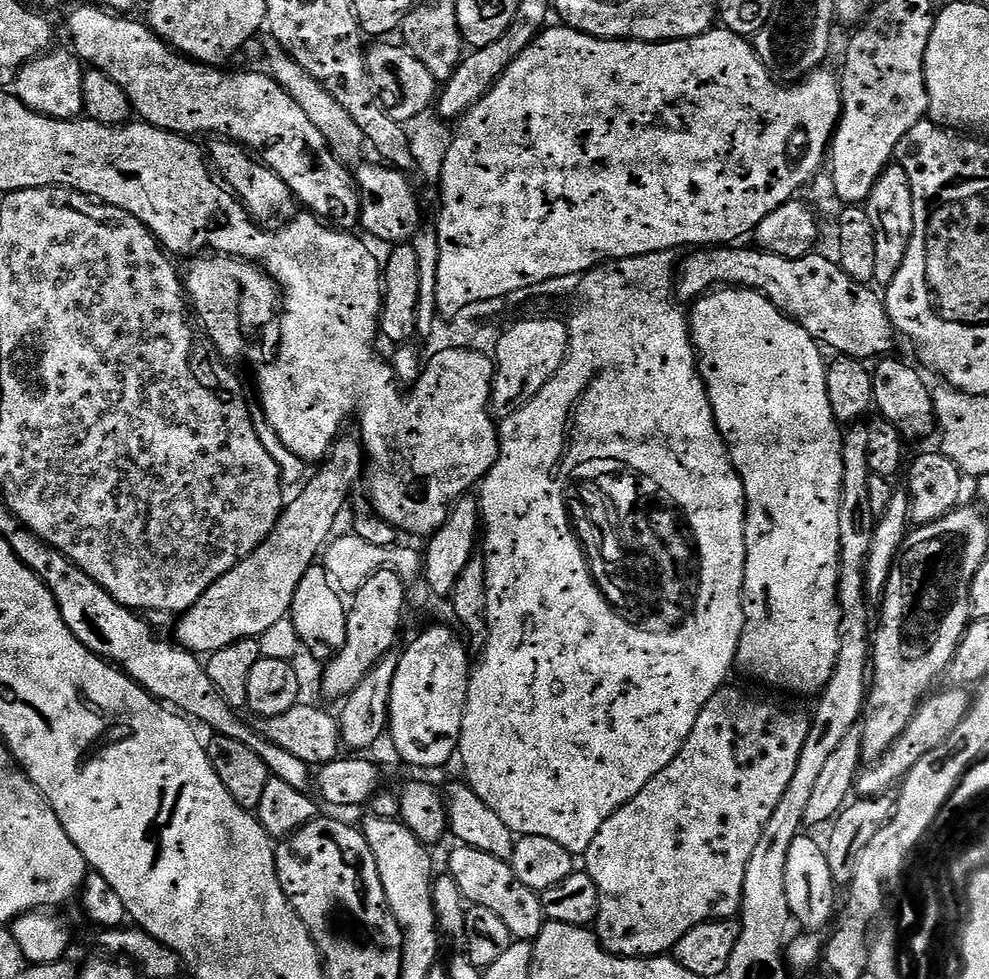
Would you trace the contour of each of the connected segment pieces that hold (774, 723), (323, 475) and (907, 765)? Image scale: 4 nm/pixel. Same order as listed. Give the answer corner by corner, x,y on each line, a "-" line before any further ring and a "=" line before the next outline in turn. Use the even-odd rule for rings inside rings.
723,686
714,693
710,702
702,706
698,714
698,722
694,722
694,730
690,730
690,738
682,746
682,750
650,782
634,794
630,802
626,802
613,816
602,822
602,830
594,834
594,842
584,852
582,857
583,871
590,878
594,878
594,886
600,895
600,911
596,914
594,931
596,939
600,941
605,950
613,956
627,956
629,958
647,958
649,956
663,956
675,949
677,942
694,926
698,926
707,920
730,920
740,911
742,894
742,882
746,882
746,865
750,862
750,854
754,854
758,846
758,838
762,838
762,830
766,828
766,822
774,816
774,809
782,800
782,794
786,794
786,786
790,784
790,778
794,778
794,770
798,766
798,758
802,754
802,746
806,742
806,734
810,723
809,713
795,712
776,700
763,700
760,696
751,696
744,688
730,688
=
341,435
333,443
323,461
324,469
312,481
309,479
299,489
301,492
293,500
291,497
287,501
284,511
280,513
279,522
267,538
249,556
239,560
229,572
222,574
222,578
218,578
218,582
214,582
210,590
206,590
206,594
198,598
196,605
177,619
180,621
176,624
174,640
181,648
197,654
211,654
222,650
222,646
230,646
239,640
259,638
263,632
270,630
270,626
274,626
274,622
285,619
289,615
299,583
302,582
308,568
317,563
322,549
333,535
332,527
335,526
336,519
339,518
340,511
343,510
344,503
347,502
348,495
352,492
352,483
359,478
360,471
364,468
365,449
361,441
355,435
352,436
=
952,687
956,688
948,688
945,692
938,693
937,696
930,697
931,695
929,695
917,707
916,715
912,717
911,722
906,726
906,730
902,730
902,734
897,740
887,750
880,753
871,762
865,763
857,771
854,777
854,792
857,797
880,798
890,788
895,789
905,774
912,769
914,762
930,750
934,750
934,746
941,744
950,734
950,730
954,730
954,726
958,726
958,722
962,722
962,718
968,712
970,696
969,693
963,692
963,690
965,691
963,687

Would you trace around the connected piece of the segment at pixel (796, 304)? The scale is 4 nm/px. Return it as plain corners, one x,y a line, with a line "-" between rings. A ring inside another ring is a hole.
704,246
699,250
692,250
688,257
685,260
682,260
682,263
678,268
678,296
681,301
688,300
687,302
695,301
697,298
705,295
709,290
715,289
717,286
739,286
741,288
750,288
755,292
763,292
765,298
773,304
774,307
779,309
780,312
783,312
785,316
789,316
791,320
795,320
796,323
802,325
811,334
811,336
817,340
821,345
833,348
833,353
842,355
842,356
852,356
855,360
863,360
865,362
871,361
871,356
879,357
881,354
879,352
884,352
892,344
892,339
897,339
898,333
895,328
892,326
892,319
888,317
888,309
884,307
884,301
878,295
875,296
871,291
873,290
869,285
860,284
856,280
852,280
848,277
847,274
840,270
839,263
827,260
824,256
816,256
817,254
809,254
803,256
802,258
782,258
778,254
773,252
765,252
759,247
751,246
752,248
740,248
744,246

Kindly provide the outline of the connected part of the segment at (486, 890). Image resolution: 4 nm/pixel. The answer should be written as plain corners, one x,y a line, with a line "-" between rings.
467,846
456,847
460,848
454,849
449,854
446,872
447,875
452,876
463,899
469,905
494,910
516,940
535,941
537,934
546,923
540,893
518,882
518,874
514,874
509,861
494,858
494,854
486,854
482,850
474,850

